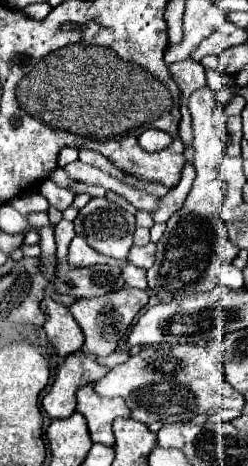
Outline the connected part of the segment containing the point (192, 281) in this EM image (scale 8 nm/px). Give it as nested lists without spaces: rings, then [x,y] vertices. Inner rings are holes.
[[[206,85],[196,89],[190,99],[188,107],[192,113],[192,129],[194,129],[194,169],[196,179],[192,189],[178,213],[168,219],[168,229],[164,231],[162,239],[158,241],[156,261],[148,269],[148,289],[162,301],[168,303],[170,299],[182,299],[184,295],[204,293],[218,285],[216,273],[212,273],[212,265],[216,259],[216,243],[224,229],[220,211],[226,195],[226,185],[220,179],[220,163],[226,153],[228,131],[226,131],[226,117],[224,111],[216,105],[212,89]]]

